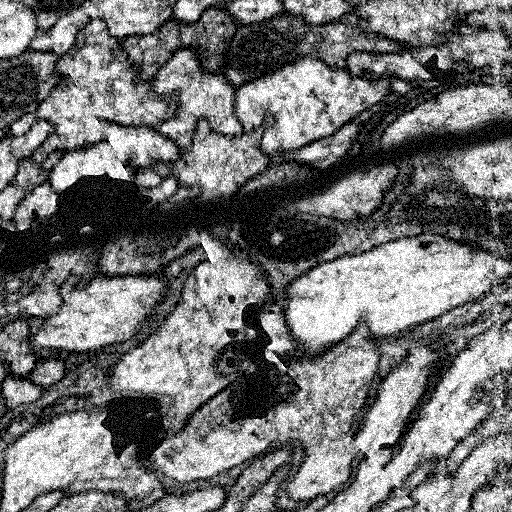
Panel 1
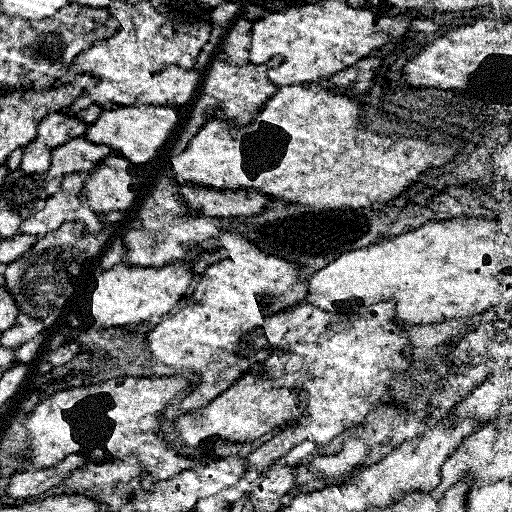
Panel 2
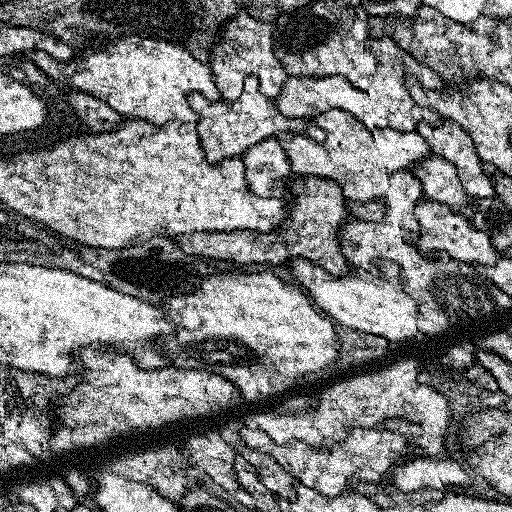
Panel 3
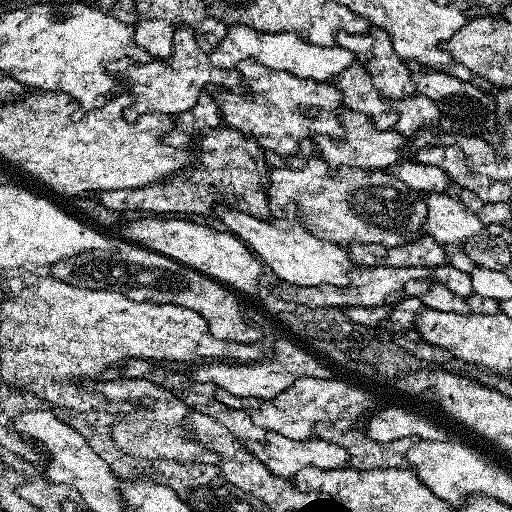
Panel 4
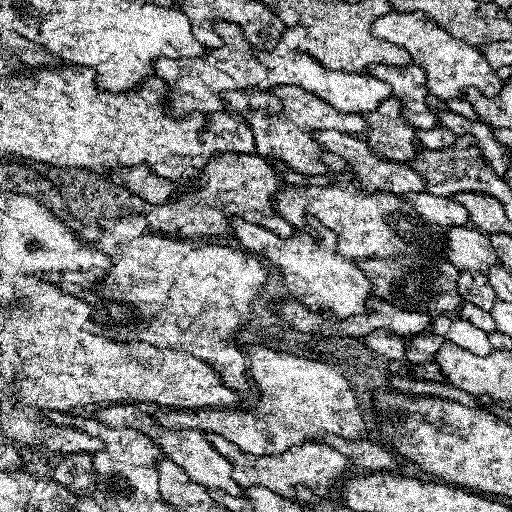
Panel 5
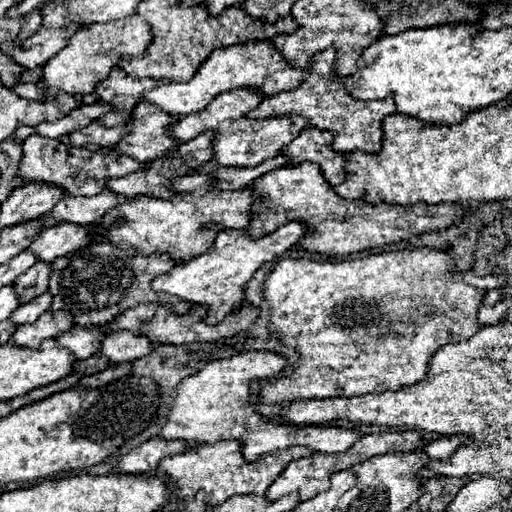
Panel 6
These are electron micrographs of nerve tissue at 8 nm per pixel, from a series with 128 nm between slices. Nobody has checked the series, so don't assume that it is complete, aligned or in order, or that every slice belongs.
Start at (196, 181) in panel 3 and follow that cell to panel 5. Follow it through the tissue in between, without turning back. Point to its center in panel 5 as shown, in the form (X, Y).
(56, 116)

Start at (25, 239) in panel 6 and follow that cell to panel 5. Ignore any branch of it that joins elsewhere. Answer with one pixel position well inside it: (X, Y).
(507, 253)

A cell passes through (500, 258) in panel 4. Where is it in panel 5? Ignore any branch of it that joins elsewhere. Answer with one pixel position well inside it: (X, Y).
(506, 288)

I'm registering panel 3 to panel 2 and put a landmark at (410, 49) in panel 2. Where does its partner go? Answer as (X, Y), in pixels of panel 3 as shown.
(70, 97)

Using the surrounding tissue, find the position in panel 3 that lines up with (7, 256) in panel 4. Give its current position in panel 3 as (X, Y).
(38, 321)

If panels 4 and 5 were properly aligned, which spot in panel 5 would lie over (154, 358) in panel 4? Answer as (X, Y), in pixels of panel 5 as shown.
(167, 406)

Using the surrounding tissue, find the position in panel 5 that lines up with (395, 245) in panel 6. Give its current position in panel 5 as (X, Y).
(121, 199)

